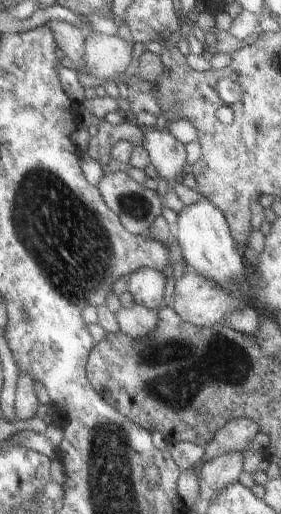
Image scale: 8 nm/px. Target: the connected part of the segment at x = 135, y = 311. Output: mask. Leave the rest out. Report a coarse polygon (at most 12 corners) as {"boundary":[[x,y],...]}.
{"boundary":[[134,304],[114,314],[131,339],[150,335],[157,310]]}

